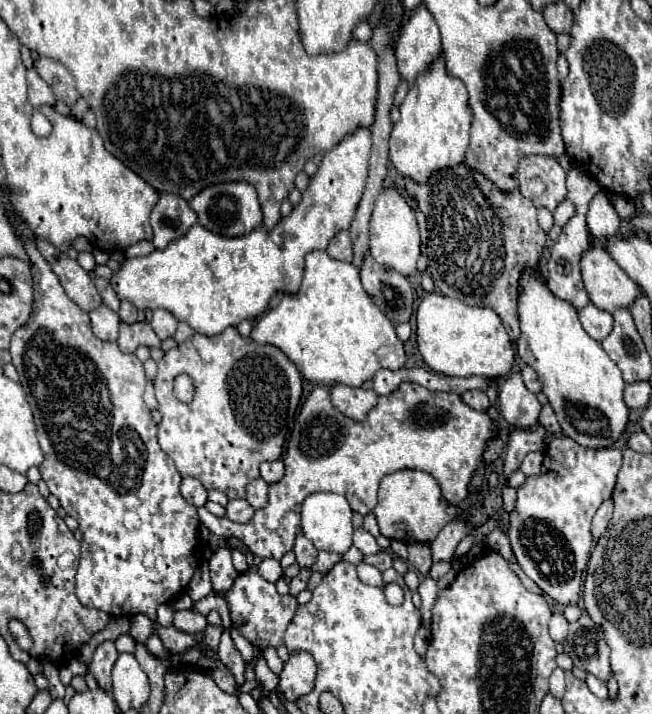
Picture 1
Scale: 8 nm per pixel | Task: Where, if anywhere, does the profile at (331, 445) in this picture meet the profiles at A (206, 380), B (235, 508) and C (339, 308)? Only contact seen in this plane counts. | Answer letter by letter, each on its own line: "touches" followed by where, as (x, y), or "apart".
A: touches (284, 445)
B: touches (241, 522)
C: touches (321, 385)

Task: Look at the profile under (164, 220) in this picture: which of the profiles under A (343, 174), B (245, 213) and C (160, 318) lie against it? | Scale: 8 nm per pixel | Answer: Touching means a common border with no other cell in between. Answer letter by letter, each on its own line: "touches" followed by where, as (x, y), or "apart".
A: touches (176, 238)
B: touches (193, 211)
C: apart

